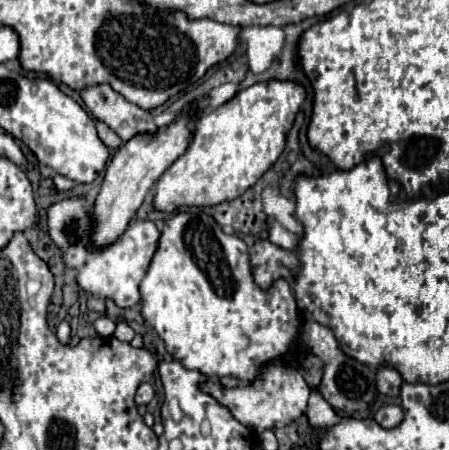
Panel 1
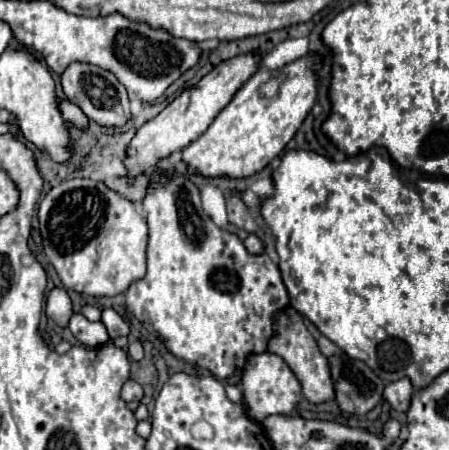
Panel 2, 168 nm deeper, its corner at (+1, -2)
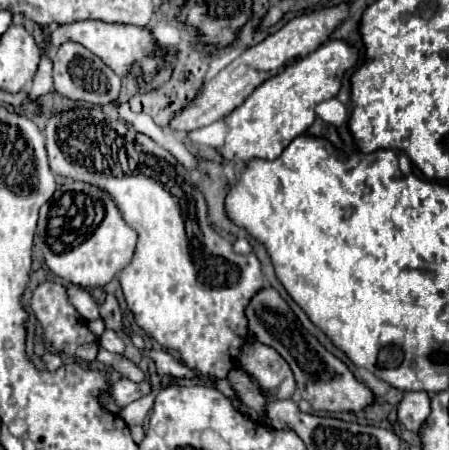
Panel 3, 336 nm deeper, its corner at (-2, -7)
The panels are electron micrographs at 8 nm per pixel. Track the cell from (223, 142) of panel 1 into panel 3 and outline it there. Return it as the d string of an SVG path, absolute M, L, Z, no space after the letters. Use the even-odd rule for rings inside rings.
M329 40L321 44L309 56L293 62L277 76L265 80L253 90L253 94L235 108L225 124L229 128L223 146L217 152L223 160L233 162L235 158L247 164L251 158L277 158L291 144L293 138L301 136L315 120L317 104L337 96L341 88L341 76L347 68L357 62L357 50L341 40Z

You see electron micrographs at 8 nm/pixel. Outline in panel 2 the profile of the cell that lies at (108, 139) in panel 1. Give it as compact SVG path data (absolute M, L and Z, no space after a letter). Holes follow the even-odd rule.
M59 98L58 107L66 121L70 122L82 131L87 131L89 126L88 117L77 105L74 105L74 103L68 99Z

